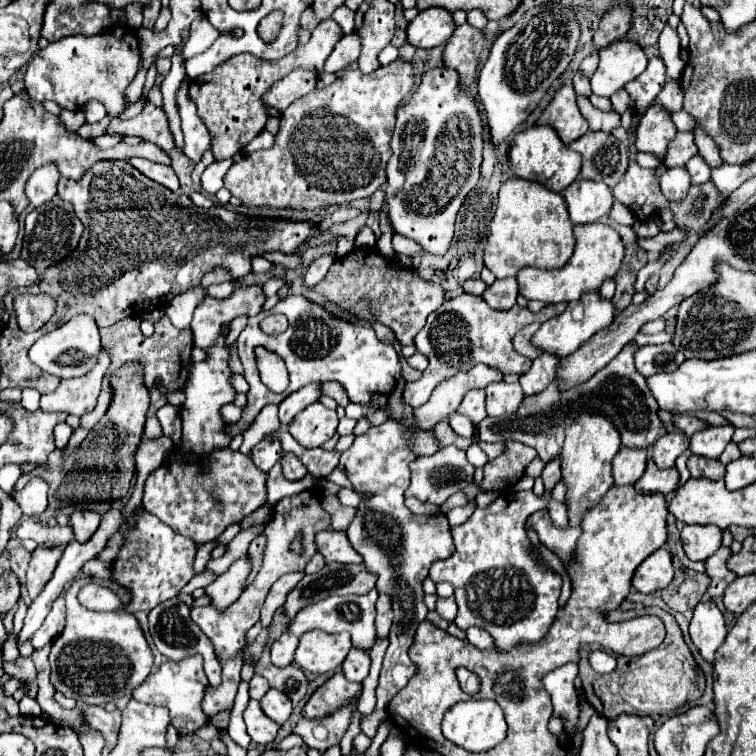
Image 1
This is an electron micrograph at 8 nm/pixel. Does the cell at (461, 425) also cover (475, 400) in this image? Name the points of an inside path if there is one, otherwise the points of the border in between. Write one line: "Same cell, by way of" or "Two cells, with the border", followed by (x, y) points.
Two cells, with the border (457, 412), (461, 415), (464, 415), (465, 417), (468, 417), (475, 426)

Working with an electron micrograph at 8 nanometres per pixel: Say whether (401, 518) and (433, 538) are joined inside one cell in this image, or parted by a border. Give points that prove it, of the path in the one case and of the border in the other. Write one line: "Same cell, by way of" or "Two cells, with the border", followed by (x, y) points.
Same cell, by way of (415, 532)

